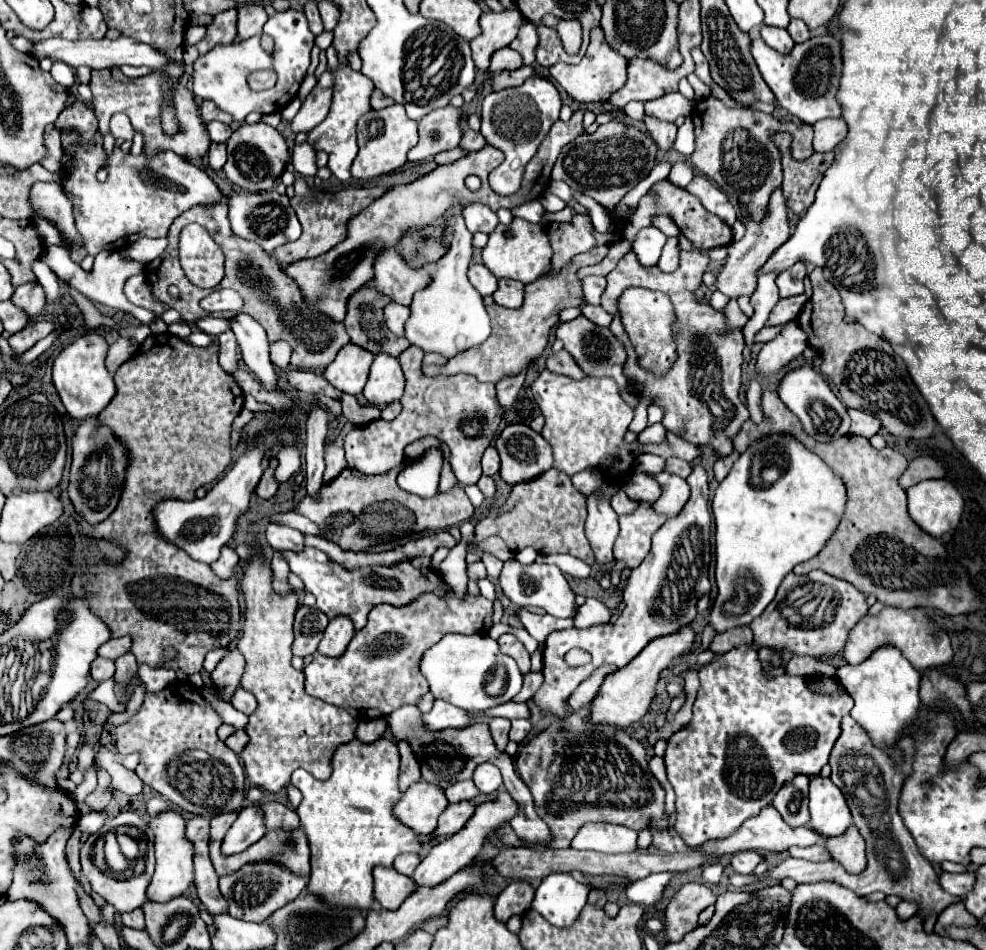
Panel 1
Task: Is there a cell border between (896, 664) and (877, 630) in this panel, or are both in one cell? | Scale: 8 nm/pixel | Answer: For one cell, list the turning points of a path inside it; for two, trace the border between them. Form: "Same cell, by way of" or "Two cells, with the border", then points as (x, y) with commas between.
Two cells, with the border (847, 664), (862, 664), (875, 650), (883, 646), (894, 646), (909, 660), (913, 668), (922, 673)

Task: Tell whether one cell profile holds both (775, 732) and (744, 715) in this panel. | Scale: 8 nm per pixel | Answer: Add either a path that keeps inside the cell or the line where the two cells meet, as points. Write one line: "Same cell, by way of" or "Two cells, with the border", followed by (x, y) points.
Same cell, by way of (780, 731)

